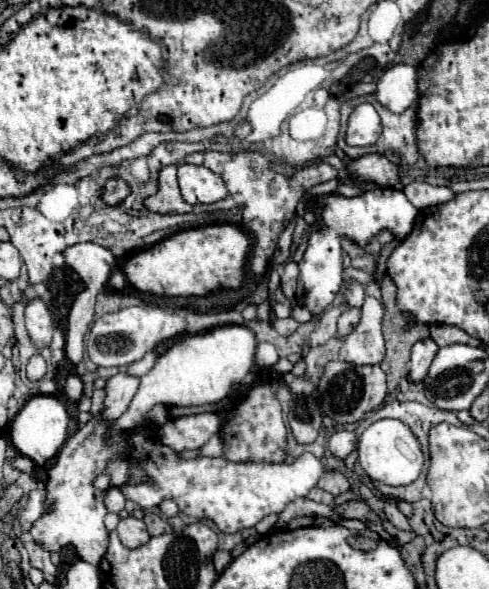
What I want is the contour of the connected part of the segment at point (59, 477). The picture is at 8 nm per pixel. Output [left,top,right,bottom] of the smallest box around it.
[31,419,129,565]

